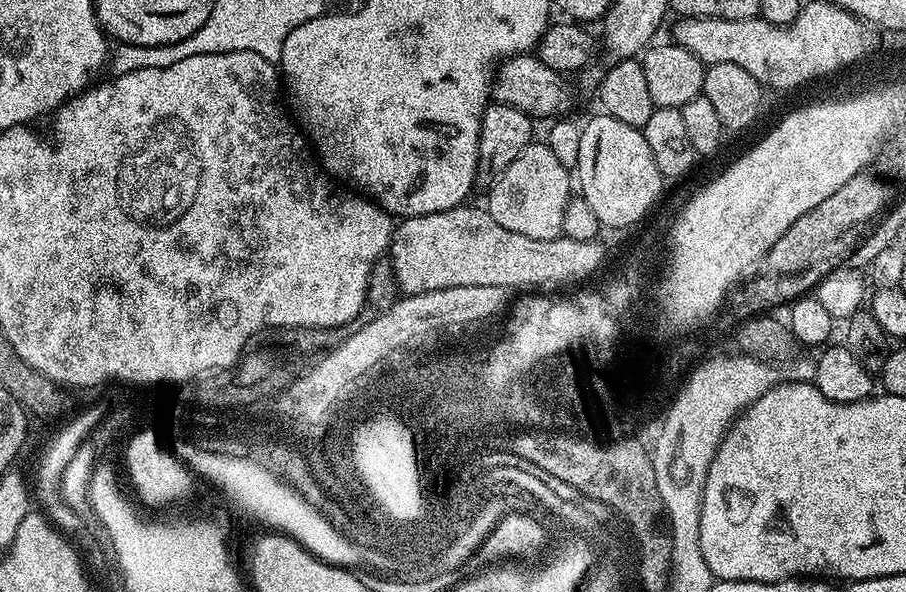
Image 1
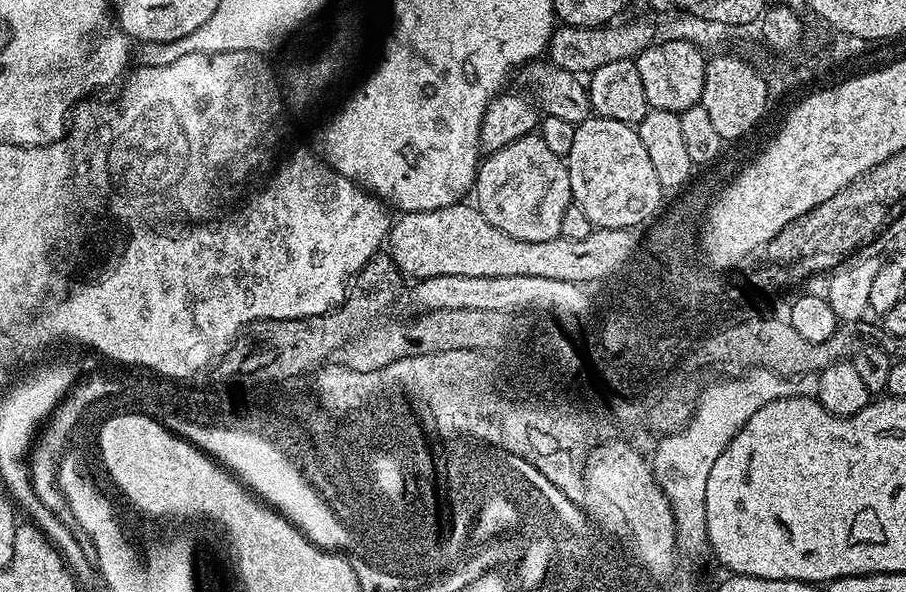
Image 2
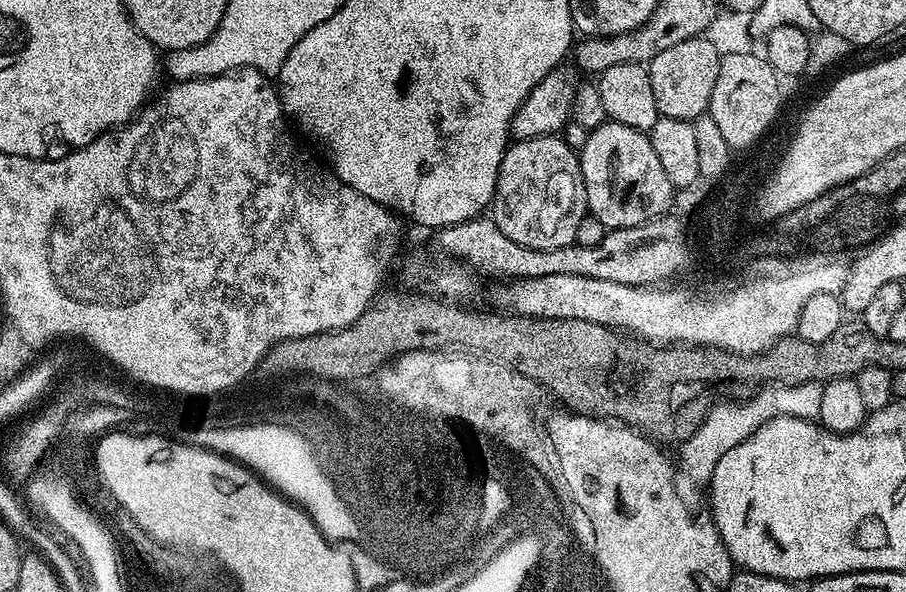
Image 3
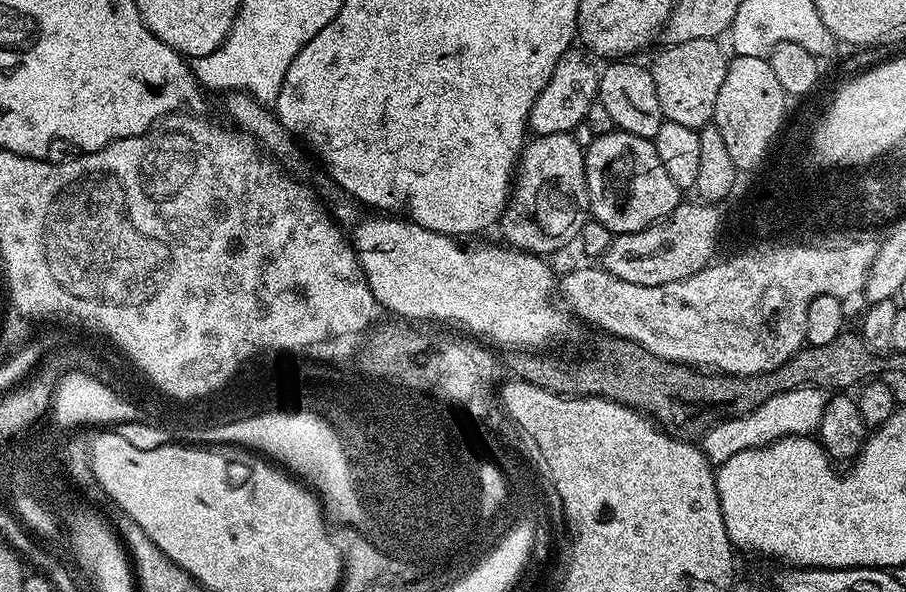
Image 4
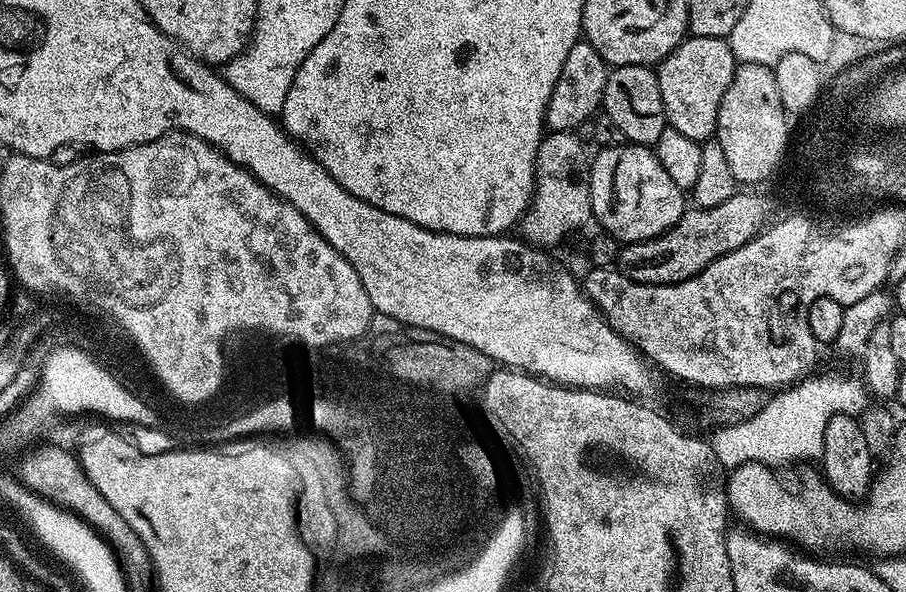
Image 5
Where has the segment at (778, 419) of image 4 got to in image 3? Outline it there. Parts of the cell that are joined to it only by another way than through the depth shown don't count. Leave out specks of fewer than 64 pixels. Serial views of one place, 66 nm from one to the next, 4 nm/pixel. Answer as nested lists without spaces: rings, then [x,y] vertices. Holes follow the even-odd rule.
[[[806,382],[798,386],[786,386],[785,384],[770,384],[756,391],[755,394],[748,397],[747,400],[739,402],[718,402],[704,416],[704,421],[696,424],[694,434],[690,434],[690,438],[683,441],[679,445],[680,464],[678,460],[678,468],[685,472],[690,479],[696,484],[707,485],[714,474],[714,466],[718,466],[718,458],[722,458],[722,454],[726,454],[726,450],[734,450],[734,446],[738,446],[738,442],[742,442],[750,434],[754,434],[754,430],[758,430],[758,426],[762,426],[768,420],[773,420],[776,416],[802,416],[805,418],[816,418],[820,415],[820,407],[822,406],[822,390],[824,384],[815,384],[814,382]]]

